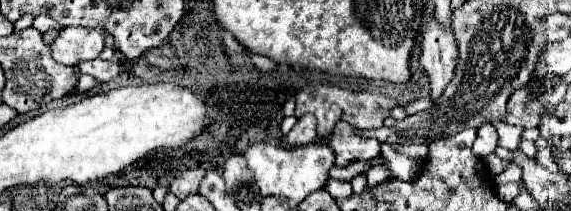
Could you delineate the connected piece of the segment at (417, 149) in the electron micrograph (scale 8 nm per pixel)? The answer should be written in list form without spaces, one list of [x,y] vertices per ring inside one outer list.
[[[394,143],[392,147],[394,147],[396,151],[408,155],[408,157],[414,157],[414,159],[422,159],[422,157],[426,157],[426,153],[428,153],[428,147],[426,147],[426,145],[398,145],[398,143]]]

